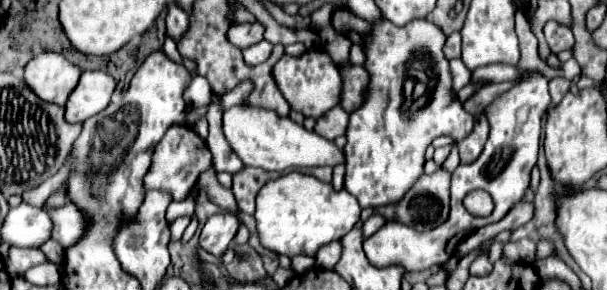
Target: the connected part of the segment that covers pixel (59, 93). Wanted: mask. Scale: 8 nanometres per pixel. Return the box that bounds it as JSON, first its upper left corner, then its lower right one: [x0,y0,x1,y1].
[24,52,82,104]

